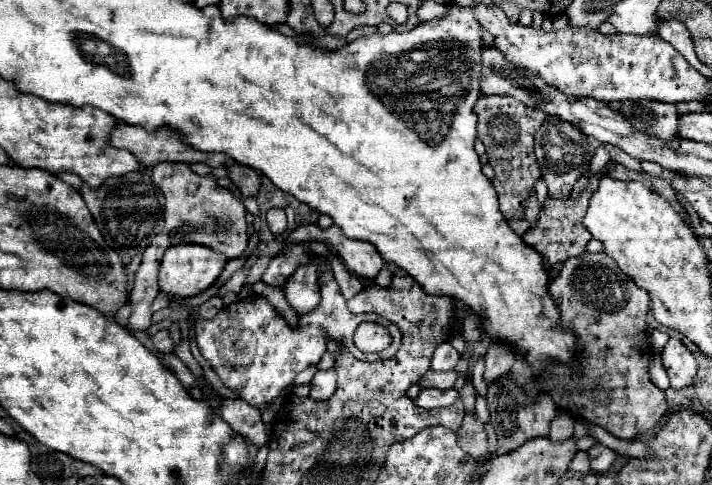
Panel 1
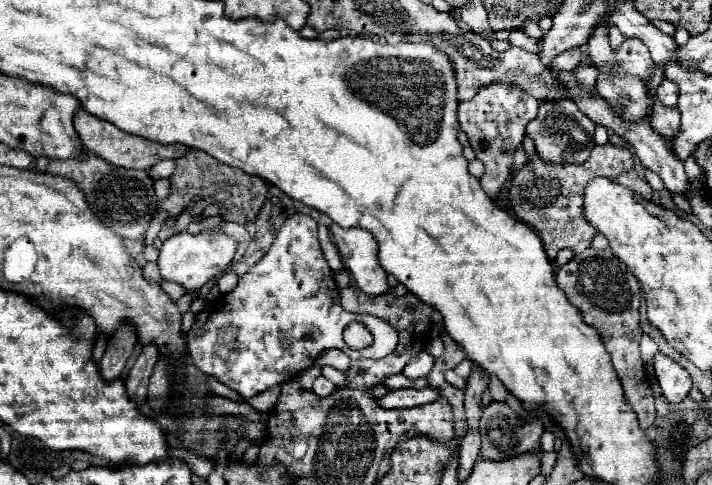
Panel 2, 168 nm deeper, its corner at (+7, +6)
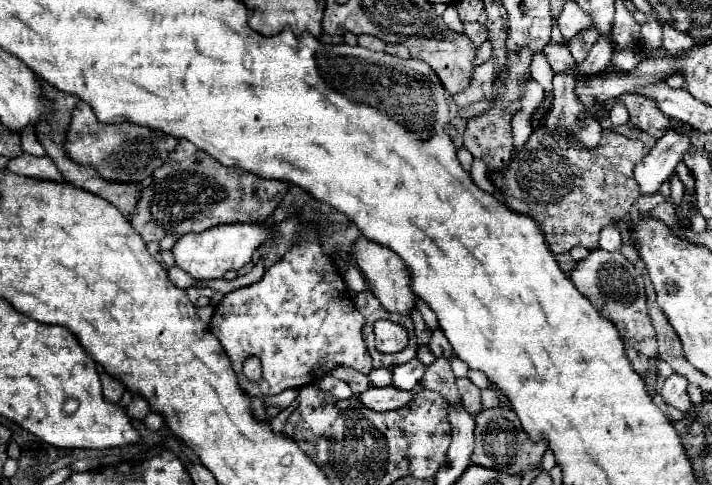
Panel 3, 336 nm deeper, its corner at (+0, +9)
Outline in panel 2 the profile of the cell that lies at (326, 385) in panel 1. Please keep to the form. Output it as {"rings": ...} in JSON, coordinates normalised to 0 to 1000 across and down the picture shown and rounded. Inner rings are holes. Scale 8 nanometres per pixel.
{"rings":[[[449,775],[444,788],[441,788],[441,812],[447,812],[447,816],[463,816],[469,804],[472,804],[472,792],[466,792],[461,779],[455,779],[455,775]]]}

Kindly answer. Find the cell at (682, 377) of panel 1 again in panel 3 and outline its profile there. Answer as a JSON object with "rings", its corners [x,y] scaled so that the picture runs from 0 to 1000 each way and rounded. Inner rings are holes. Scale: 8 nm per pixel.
{"rings":[[[945,769],[942,777],[934,781],[931,802],[928,802],[928,814],[931,814],[931,823],[940,835],[951,839],[954,847],[968,847],[973,831],[971,831],[971,823],[965,814],[965,794],[968,794],[968,786],[959,773]]]}

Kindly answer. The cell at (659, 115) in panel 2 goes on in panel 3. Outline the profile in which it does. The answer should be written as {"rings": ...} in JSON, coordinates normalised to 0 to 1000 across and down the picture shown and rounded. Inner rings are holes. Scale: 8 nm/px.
{"rings":[[[875,192],[875,200],[867,200],[861,208],[872,208],[881,221],[883,245],[895,266],[912,274],[920,287],[937,274],[942,245],[934,233],[926,233],[926,221],[920,216],[917,204],[895,192]]]}

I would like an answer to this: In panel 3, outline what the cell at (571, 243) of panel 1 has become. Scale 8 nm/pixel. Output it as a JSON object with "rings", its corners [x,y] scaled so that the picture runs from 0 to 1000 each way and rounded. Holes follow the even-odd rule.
{"rings":[[[757,266],[743,282],[732,311],[721,311],[721,328],[709,353],[692,357],[687,365],[709,398],[715,431],[743,443],[754,456],[777,522],[794,522],[808,505],[816,505],[822,513],[838,513],[844,472],[869,460],[892,419],[897,402],[897,381],[892,377],[889,348],[895,332],[900,332],[909,315],[912,303],[900,287],[881,287],[858,266],[847,270],[847,282],[833,311],[822,311],[810,295],[799,295],[782,274],[768,274],[765,266]]]}

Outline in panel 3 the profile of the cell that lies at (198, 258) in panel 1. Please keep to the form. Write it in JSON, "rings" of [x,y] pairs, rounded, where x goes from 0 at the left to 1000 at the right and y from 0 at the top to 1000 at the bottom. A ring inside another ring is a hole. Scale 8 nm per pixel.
{"rings":[[[361,460],[341,464],[305,464],[302,472],[291,472],[285,480],[263,480],[257,485],[246,509],[240,513],[246,526],[249,551],[265,563],[271,575],[310,575],[316,559],[336,559],[341,546],[353,538],[355,518],[375,493],[375,476]]]}

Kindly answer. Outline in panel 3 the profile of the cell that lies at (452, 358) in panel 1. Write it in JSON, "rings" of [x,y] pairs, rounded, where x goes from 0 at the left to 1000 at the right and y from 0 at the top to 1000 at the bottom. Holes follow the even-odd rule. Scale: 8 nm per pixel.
{"rings":[[[588,740],[558,753],[552,761],[552,794],[560,802],[580,802],[591,786],[597,761],[600,761],[600,753],[594,753]]]}

